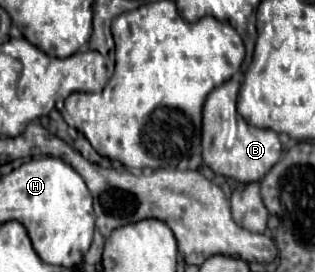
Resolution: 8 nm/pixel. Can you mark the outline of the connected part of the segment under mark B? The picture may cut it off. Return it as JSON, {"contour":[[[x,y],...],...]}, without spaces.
{"contour":[[[229,79],[221,87],[213,89],[205,101],[201,137],[203,163],[217,175],[231,177],[237,183],[255,183],[265,177],[269,167],[273,167],[273,163],[277,163],[277,159],[281,157],[281,141],[275,131],[253,127],[245,123],[245,119],[241,119],[241,115],[237,113],[237,93],[239,83],[235,79]]]}

